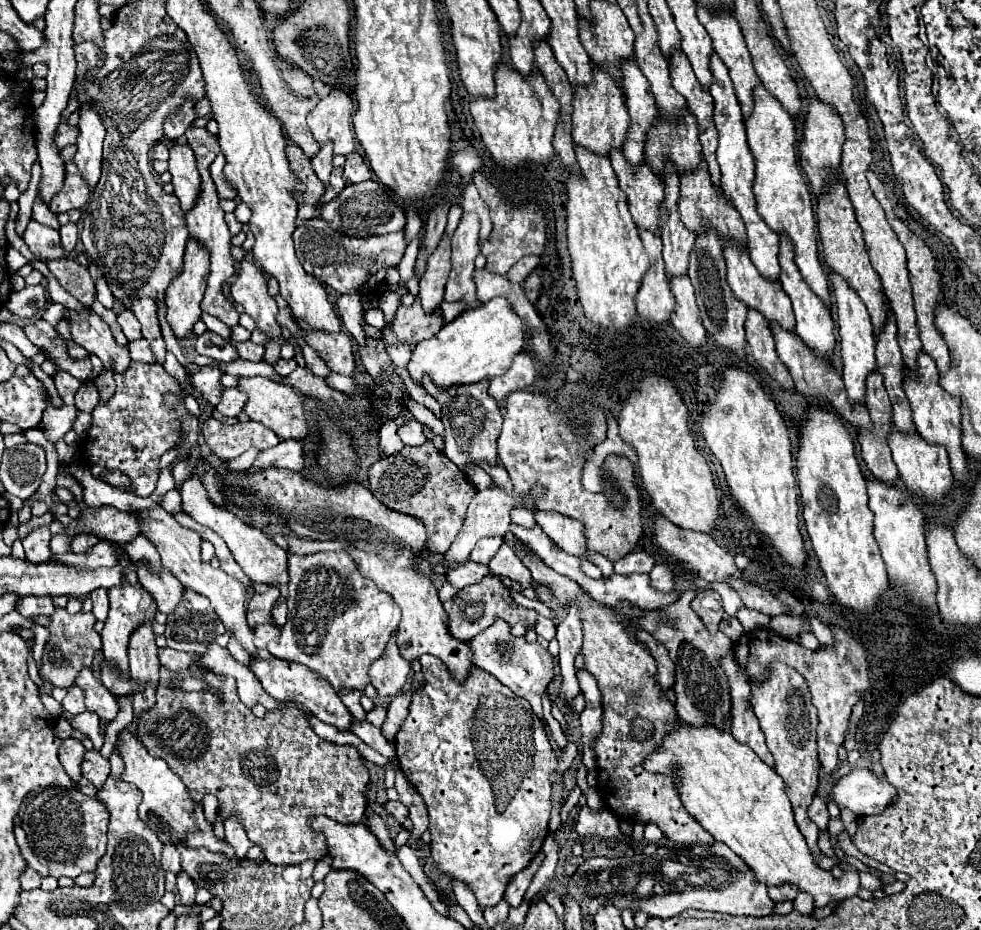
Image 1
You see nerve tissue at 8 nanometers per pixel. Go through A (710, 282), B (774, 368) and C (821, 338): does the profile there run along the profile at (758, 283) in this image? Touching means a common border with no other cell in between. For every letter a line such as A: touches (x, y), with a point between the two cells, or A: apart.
A: touches (727, 281)
B: touches (760, 315)
C: touches (791, 303)

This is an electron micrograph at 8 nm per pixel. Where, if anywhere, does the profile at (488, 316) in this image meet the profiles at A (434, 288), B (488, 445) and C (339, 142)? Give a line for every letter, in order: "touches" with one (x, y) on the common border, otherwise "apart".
A: apart
B: touches (451, 385)
C: apart

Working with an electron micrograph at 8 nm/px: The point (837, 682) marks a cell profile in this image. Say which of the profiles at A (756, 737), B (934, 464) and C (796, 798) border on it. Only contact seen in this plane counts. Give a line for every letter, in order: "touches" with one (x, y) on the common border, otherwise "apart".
A: touches (740, 667)
B: apart
C: touches (810, 698)

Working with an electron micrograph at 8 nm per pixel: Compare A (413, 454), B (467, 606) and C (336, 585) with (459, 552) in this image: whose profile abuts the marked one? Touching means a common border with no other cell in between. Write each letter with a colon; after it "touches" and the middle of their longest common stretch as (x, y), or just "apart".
A: touches (462, 522)
B: apart
C: apart

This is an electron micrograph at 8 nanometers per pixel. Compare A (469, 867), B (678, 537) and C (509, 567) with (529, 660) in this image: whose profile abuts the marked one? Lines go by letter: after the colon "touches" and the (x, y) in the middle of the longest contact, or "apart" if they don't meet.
A: touches (510, 689)
B: apart
C: apart

